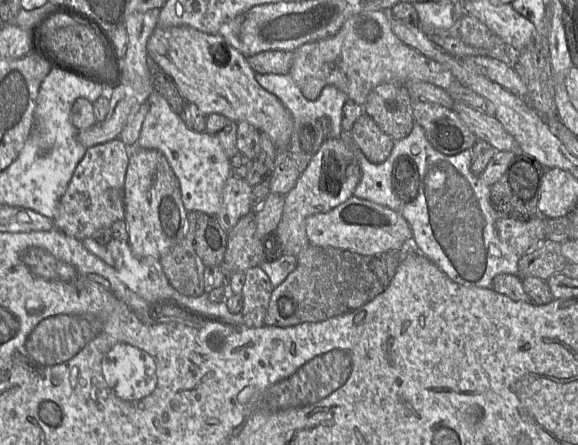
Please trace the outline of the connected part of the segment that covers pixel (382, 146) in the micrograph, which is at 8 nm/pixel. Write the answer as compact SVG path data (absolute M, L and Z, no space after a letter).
M362 113L355 121L351 133L356 148L374 164L383 163L389 157L395 143L366 113Z

